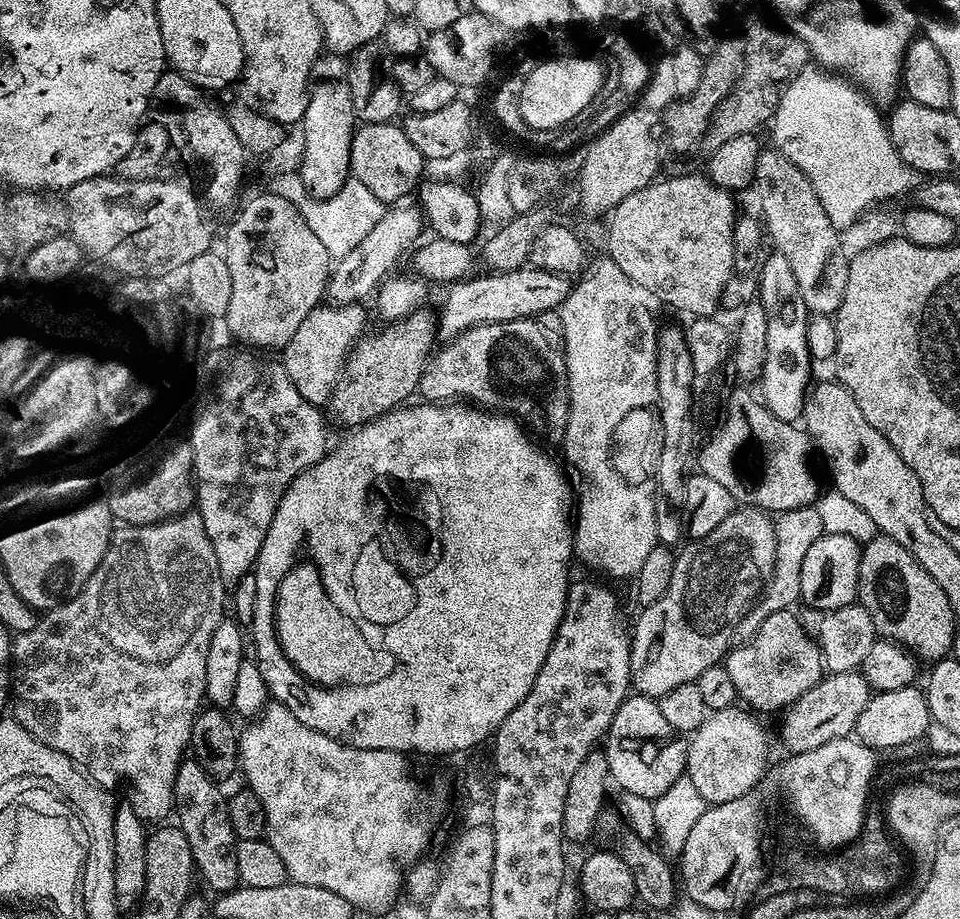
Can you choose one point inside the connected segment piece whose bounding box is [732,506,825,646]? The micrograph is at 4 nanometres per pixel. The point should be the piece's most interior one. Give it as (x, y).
(796, 530)

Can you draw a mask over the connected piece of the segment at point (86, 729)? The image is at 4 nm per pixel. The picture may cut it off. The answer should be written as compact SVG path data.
M189 510L180 516L173 516L171 520L160 520L157 524L137 524L135 526L120 526L113 531L106 554L102 558L102 562L94 570L94 574L90 574L90 578L84 584L84 588L76 596L71 596L65 600L63 604L59 604L56 608L49 608L37 619L34 630L26 630L25 632L15 633L11 637L12 655L10 657L10 709L11 715L17 722L29 732L33 738L40 740L46 746L50 746L54 750L58 750L62 754L66 754L72 759L73 764L81 769L85 776L94 784L99 784L105 790L112 790L115 784L120 784L125 780L130 787L136 791L136 797L130 800L134 814L138 814L138 818L145 822L151 820L160 820L156 822L164 822L164 820L173 815L174 805L172 803L172 795L174 794L174 778L178 774L178 766L180 761L185 759L186 753L189 751L192 742L192 727L194 726L194 718L196 713L201 711L202 705L205 703L206 697L206 650L210 650L210 638L214 638L214 630L220 625L220 621L226 616L226 585L220 576L218 570L218 558L214 558L214 546L210 546L210 538L204 529L204 523L200 517L199 511Z

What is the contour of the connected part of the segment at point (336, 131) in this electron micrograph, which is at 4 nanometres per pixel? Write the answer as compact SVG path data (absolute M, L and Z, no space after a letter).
M321 54L312 68L308 89L308 105L304 111L304 153L300 156L298 171L308 195L325 200L342 188L350 178L350 142L356 115L350 102L348 60L340 54Z

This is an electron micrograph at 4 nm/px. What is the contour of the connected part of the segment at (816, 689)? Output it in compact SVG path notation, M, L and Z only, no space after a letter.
M833 672L821 678L814 687L806 690L806 694L802 694L793 704L788 705L783 713L784 721L780 724L780 740L789 749L789 753L805 752L806 750L818 750L818 746L822 746L831 740L843 740L851 737L856 731L856 723L858 722L858 714L862 714L862 710L866 710L866 702L870 695L870 689L866 678L859 672Z

